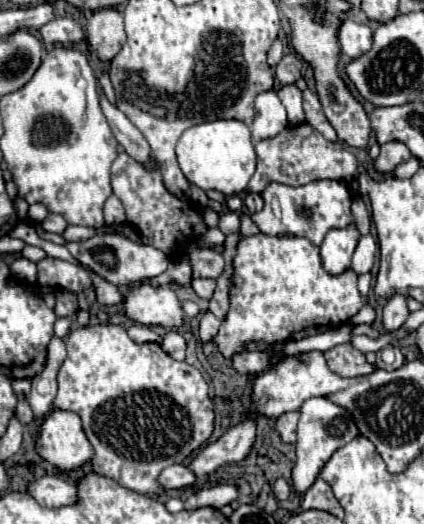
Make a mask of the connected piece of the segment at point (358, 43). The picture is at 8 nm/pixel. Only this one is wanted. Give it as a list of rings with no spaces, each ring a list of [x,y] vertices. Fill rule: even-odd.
[[[343,19],[341,27],[339,27],[339,45],[341,45],[341,51],[345,55],[349,55],[351,59],[355,57],[361,57],[363,53],[367,53],[371,49],[371,39],[373,39],[373,33],[367,25],[361,25],[361,23],[355,23],[351,19]]]

